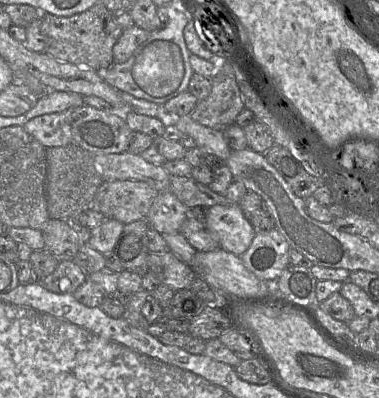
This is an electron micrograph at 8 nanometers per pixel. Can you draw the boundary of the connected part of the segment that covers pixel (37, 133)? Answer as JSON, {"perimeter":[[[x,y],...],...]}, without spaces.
{"perimeter":[[[68,111],[34,117],[23,128],[46,149],[72,143]]]}

